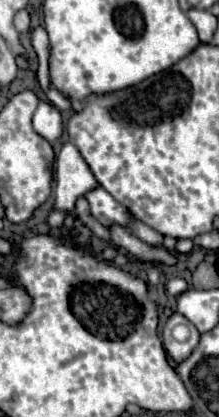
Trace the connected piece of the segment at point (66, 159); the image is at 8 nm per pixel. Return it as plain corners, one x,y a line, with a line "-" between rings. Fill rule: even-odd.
67,142
55,160
55,208
63,214
75,212
79,196
99,186
79,150

